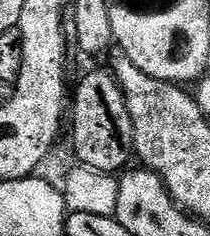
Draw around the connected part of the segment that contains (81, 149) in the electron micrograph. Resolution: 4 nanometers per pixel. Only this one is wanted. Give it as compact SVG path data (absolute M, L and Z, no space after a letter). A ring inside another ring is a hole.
M112 70L89 71L77 83L77 88L71 91L71 119L73 115L73 151L77 154L76 162L82 167L93 171L121 173L130 166L129 155L134 154L133 126L131 113L127 113L127 101L123 89L117 83Z

